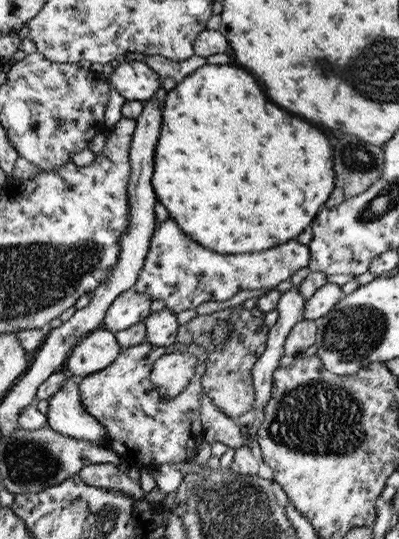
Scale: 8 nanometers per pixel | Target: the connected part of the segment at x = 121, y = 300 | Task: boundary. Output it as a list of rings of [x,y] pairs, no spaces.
[[[134,288],[123,291],[110,304],[102,328],[119,332],[145,321],[151,314],[151,303],[152,300],[147,295],[138,293]]]

